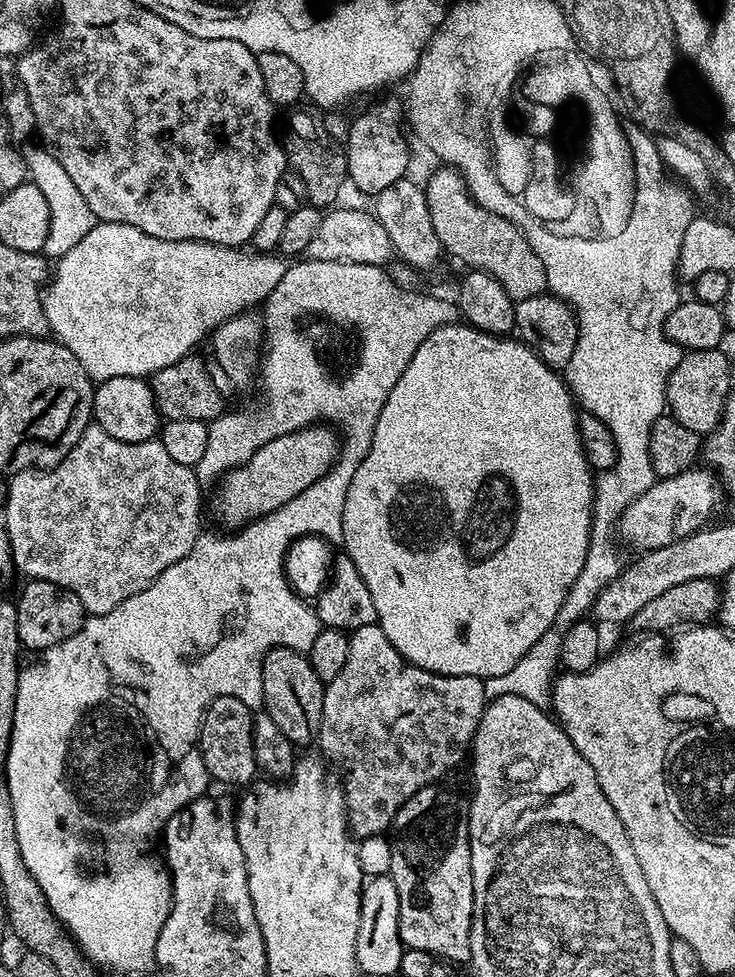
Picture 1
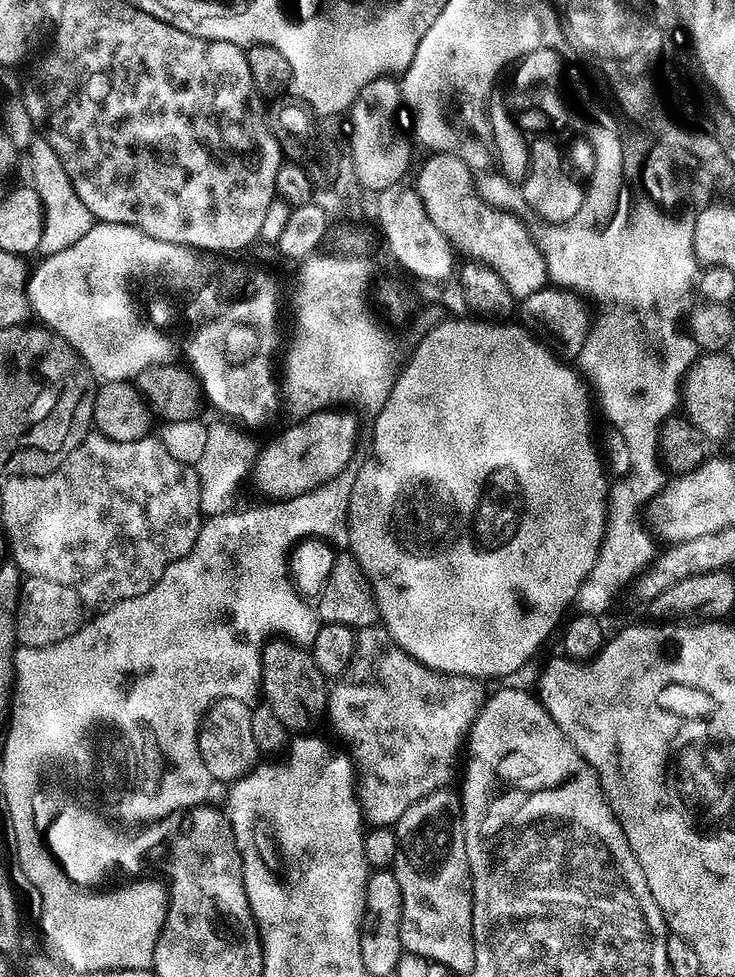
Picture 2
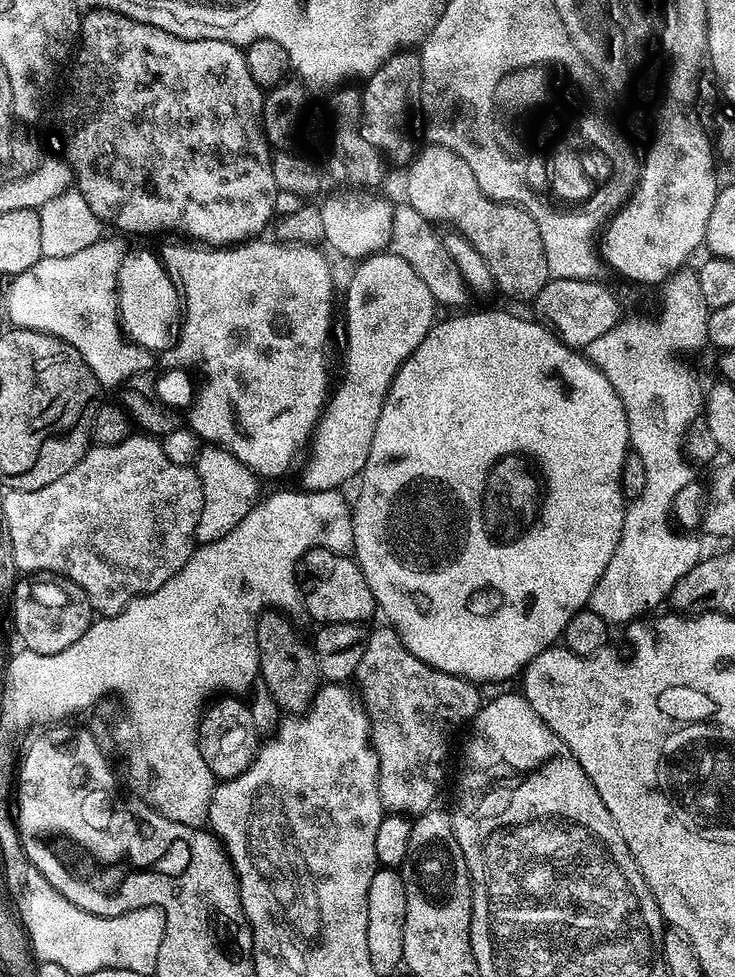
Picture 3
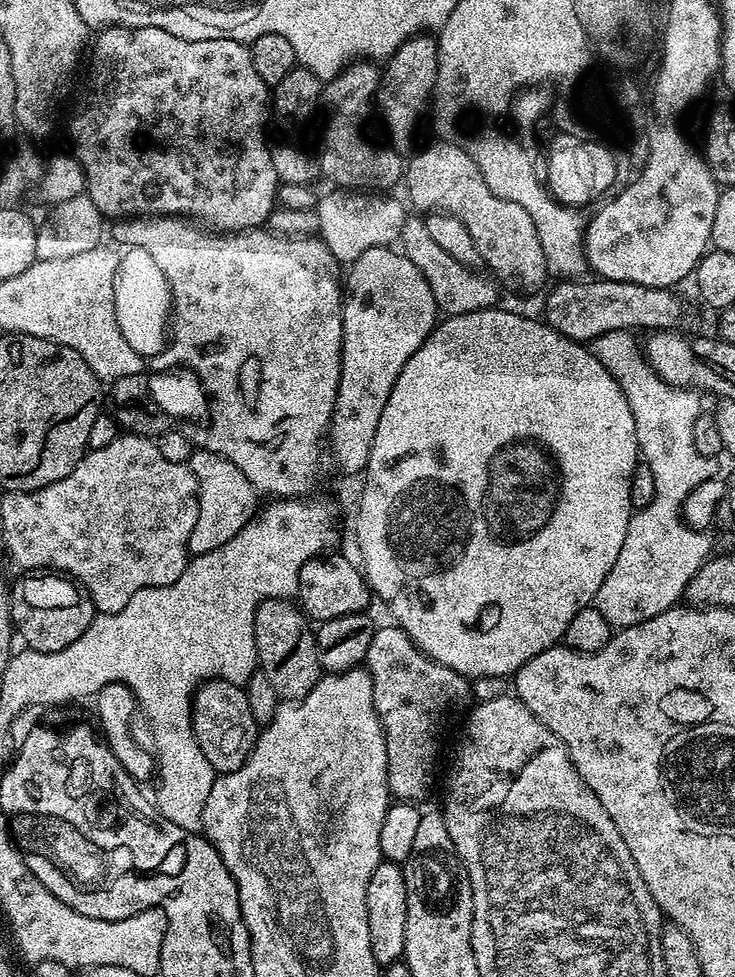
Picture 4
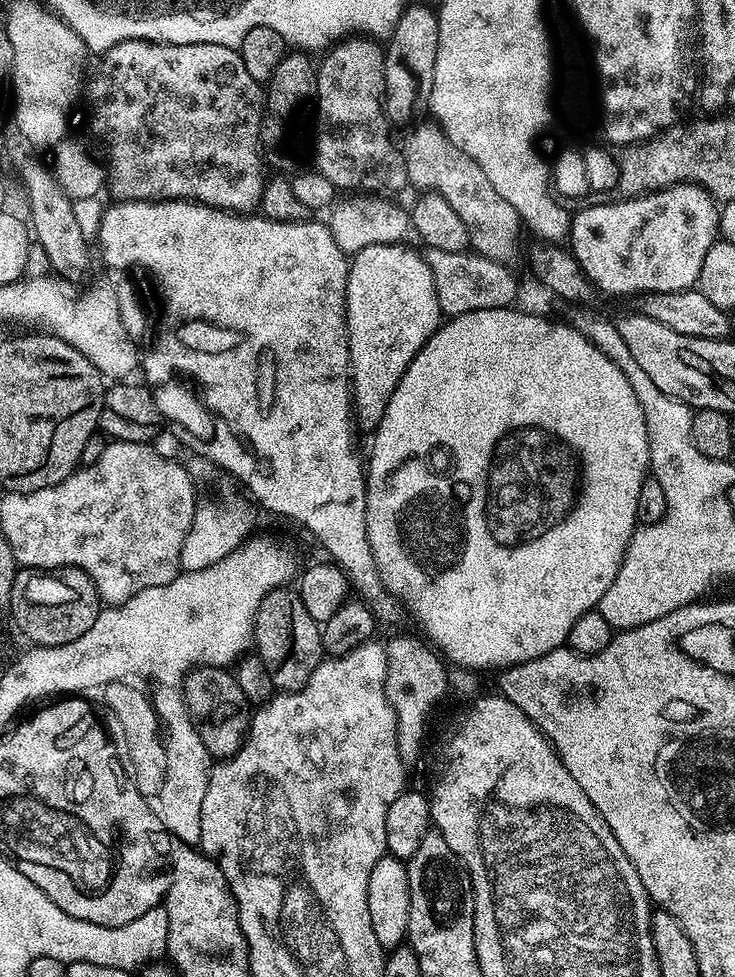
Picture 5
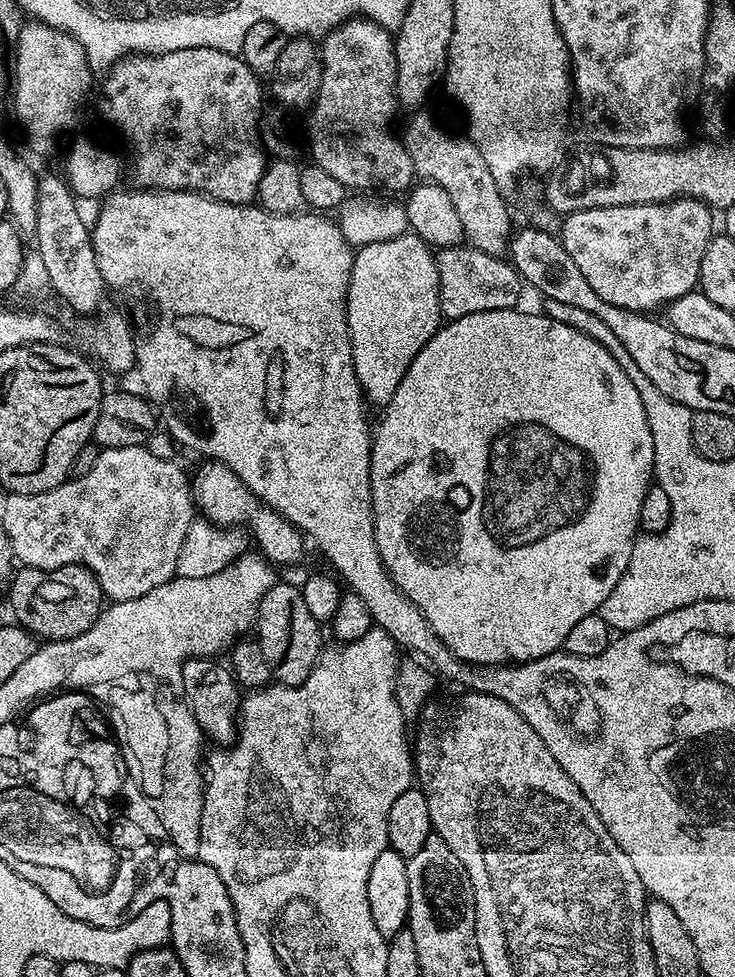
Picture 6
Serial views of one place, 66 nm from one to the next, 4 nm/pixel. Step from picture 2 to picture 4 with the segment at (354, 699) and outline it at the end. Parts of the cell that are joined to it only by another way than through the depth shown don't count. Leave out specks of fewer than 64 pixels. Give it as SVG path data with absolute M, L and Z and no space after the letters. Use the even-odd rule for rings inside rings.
M398 626L377 627L372 634L370 650L366 650L363 667L368 669L372 679L374 710L380 719L386 742L388 759L388 791L400 802L421 802L432 788L436 776L436 751L440 748L440 712L460 708L468 700L469 681L460 673L442 666L418 647Z

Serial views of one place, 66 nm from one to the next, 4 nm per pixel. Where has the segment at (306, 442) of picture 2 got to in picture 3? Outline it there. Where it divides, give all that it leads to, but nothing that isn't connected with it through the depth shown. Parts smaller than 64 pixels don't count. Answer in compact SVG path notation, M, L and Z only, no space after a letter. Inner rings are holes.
M391 250L377 252L357 263L348 280L348 297L344 300L344 316L348 319L348 353L344 356L344 381L329 395L324 411L320 413L314 431L310 436L308 461L304 464L303 491L321 492L331 488L339 489L347 480L355 481L370 458L370 442L374 442L374 430L382 414L384 398L388 387L396 377L396 371L406 358L426 338L437 319L438 305L430 294L426 282L414 274L414 266L406 258L398 258Z

